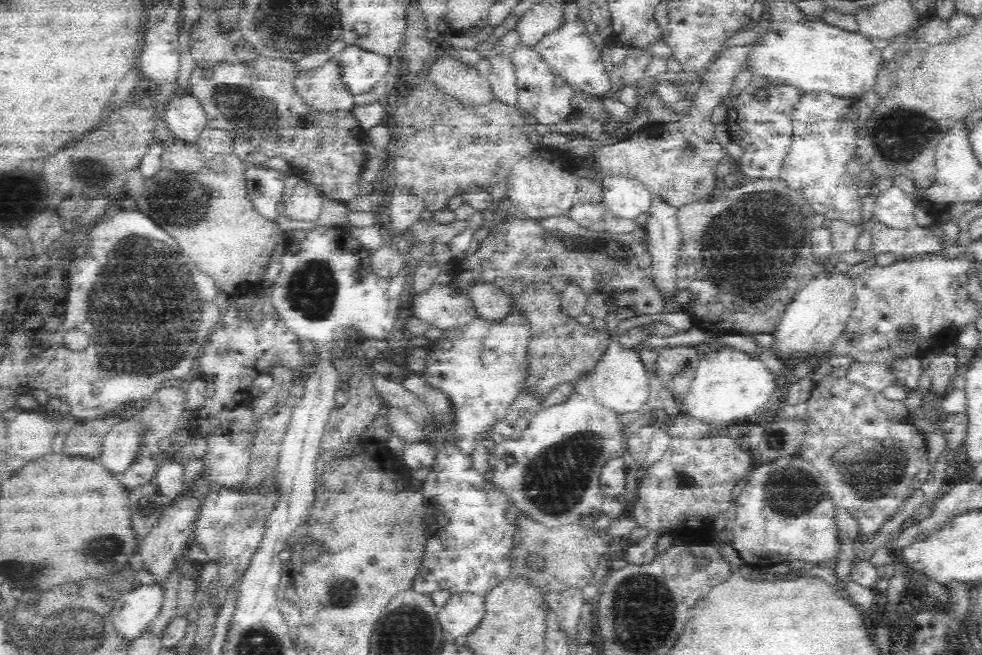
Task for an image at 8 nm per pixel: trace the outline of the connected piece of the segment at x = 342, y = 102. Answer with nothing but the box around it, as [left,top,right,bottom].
[292,58,355,112]

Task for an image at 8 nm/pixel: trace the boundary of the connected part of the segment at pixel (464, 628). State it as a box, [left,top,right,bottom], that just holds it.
[437,592,485,637]

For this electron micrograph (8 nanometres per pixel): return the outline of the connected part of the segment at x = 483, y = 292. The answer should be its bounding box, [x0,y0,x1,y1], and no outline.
[465,281,512,320]

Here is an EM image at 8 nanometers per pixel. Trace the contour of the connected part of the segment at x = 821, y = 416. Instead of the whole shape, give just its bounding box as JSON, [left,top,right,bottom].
[796,375,928,538]

